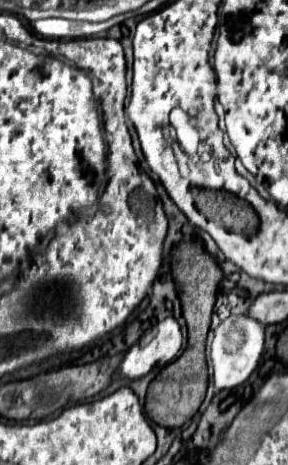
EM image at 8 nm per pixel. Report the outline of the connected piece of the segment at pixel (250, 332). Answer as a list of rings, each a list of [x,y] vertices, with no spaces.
[[[230,315],[214,331],[210,359],[212,359],[212,379],[216,389],[232,389],[244,383],[252,371],[258,367],[264,353],[264,325],[250,315]]]

